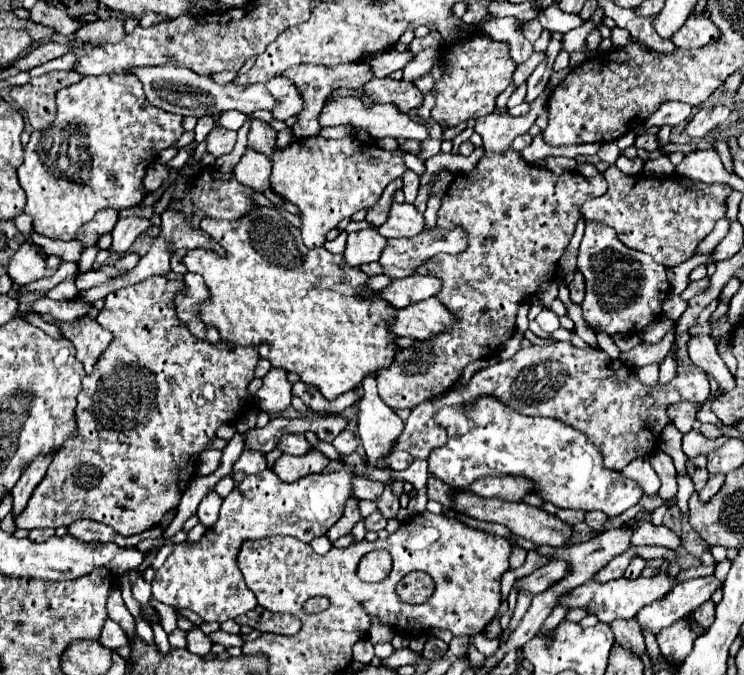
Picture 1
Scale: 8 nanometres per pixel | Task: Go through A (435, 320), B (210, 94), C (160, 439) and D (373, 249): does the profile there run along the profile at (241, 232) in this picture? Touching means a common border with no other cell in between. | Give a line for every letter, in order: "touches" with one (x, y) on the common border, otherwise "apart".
A: touches (389, 323)
B: apart
C: touches (243, 345)
D: touches (349, 264)

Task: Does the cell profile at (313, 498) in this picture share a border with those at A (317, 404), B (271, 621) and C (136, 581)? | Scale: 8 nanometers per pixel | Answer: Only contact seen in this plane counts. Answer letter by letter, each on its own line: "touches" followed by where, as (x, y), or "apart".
A: apart
B: touches (245, 612)
C: touches (151, 590)

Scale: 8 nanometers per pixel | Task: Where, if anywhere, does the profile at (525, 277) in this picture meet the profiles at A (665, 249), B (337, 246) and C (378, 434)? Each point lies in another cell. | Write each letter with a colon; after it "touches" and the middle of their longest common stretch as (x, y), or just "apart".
A: touches (595, 196)
B: apart
C: touches (379, 395)

